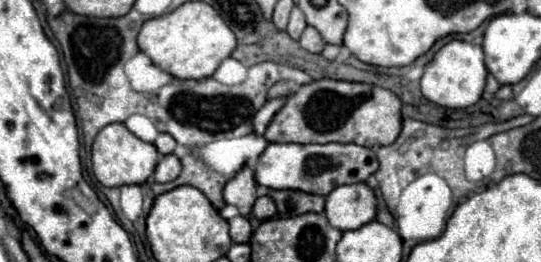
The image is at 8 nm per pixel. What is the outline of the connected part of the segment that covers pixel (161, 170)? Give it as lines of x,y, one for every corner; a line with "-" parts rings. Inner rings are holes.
163,155
155,167
153,181
167,183
167,181
173,181
179,173
181,173
181,161
175,155

